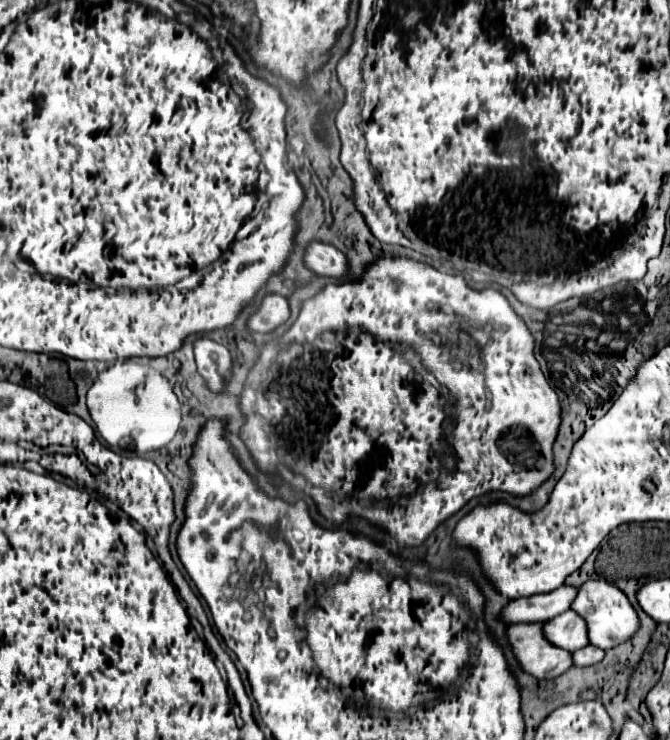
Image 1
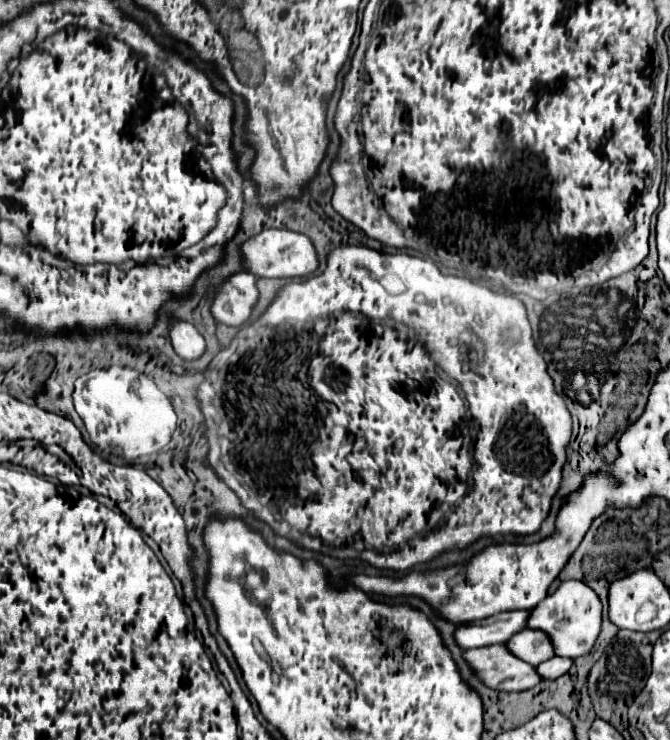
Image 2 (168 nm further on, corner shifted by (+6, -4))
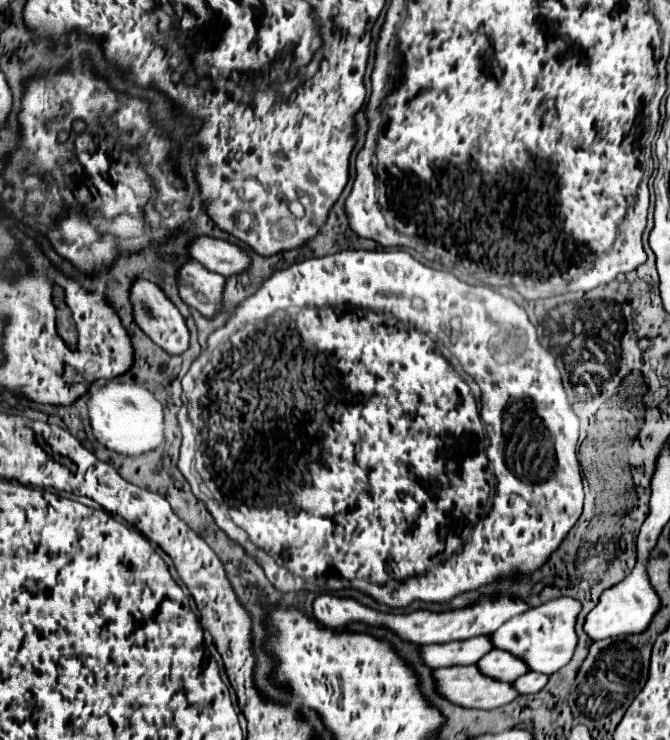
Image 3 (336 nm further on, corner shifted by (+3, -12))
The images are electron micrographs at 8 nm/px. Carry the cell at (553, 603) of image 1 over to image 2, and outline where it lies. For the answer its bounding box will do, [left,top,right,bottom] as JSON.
[454,612,528,650]

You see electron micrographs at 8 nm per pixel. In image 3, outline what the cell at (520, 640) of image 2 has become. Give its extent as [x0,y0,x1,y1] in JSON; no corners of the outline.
[477,650,529,682]

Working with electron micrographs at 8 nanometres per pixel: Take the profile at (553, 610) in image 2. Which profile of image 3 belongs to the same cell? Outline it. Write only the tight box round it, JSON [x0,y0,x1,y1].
[491,596,581,674]

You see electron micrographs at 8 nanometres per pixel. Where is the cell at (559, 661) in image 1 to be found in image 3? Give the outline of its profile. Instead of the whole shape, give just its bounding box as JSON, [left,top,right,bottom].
[435,666,519,708]

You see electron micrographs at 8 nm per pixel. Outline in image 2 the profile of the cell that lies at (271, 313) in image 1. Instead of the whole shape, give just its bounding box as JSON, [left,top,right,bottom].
[210,272,256,326]

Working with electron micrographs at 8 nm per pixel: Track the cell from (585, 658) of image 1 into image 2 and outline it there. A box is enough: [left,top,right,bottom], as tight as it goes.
[536,658,572,680]

